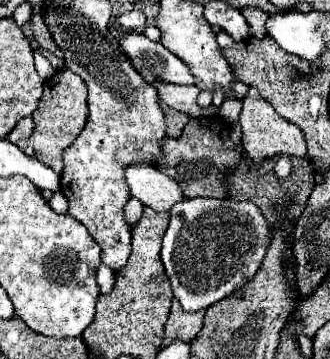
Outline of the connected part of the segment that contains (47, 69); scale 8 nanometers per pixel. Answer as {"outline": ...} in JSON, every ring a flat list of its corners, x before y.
{"outline":[[30,45,30,47,32,47,32,53,34,53,34,63,36,63,36,71,38,71,38,75,40,75,42,79,50,79,50,77,56,73,56,69,54,69,52,63,42,55,40,49,36,49,34,45]]}

